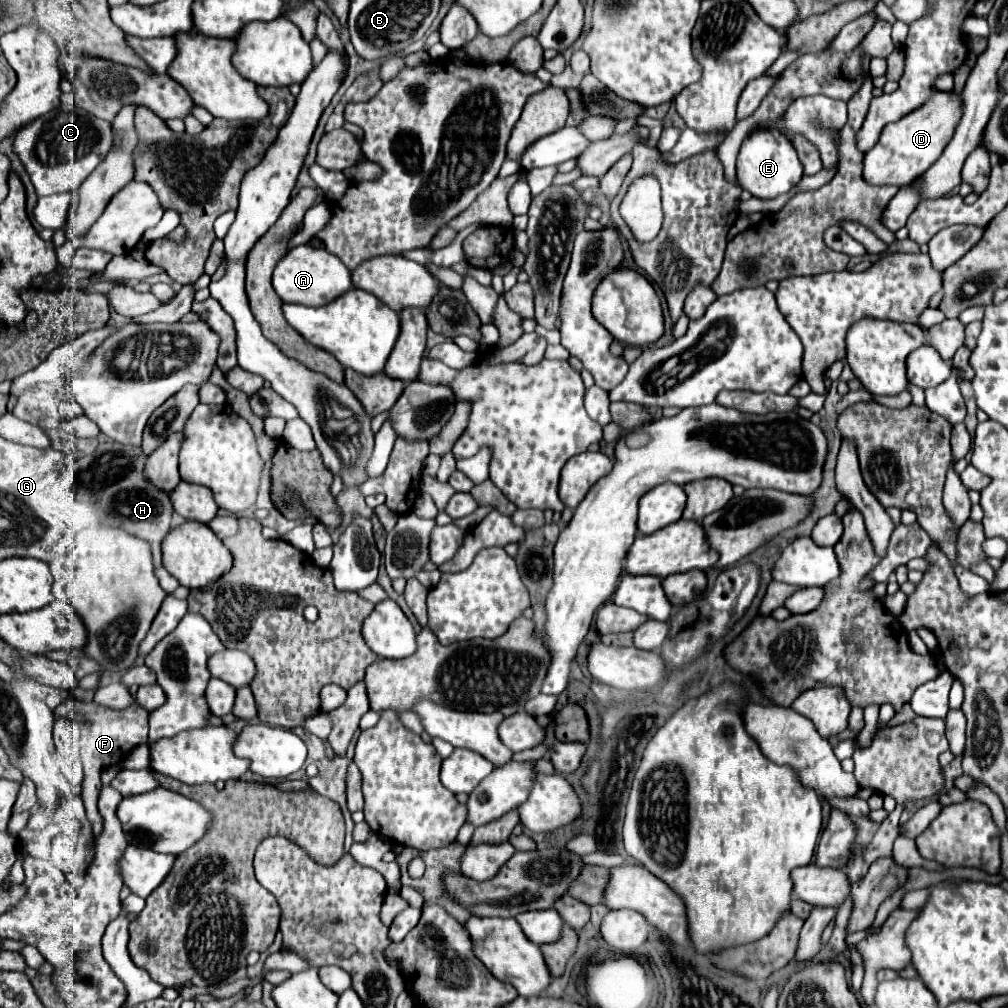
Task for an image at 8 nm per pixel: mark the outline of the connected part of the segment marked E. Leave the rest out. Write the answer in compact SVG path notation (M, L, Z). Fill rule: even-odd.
M756 129L744 139L740 147L736 175L742 189L746 189L750 195L758 199L774 199L782 193L788 193L802 179L802 167L796 149L780 131L776 133L774 129Z

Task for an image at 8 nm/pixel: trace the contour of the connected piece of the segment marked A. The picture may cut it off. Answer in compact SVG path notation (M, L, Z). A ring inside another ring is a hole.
M298 245L290 249L284 259L278 261L272 277L274 289L284 303L302 303L308 307L320 307L328 301L334 301L340 293L352 289L350 271L336 259L336 255L328 253L326 249L316 249L312 245Z

